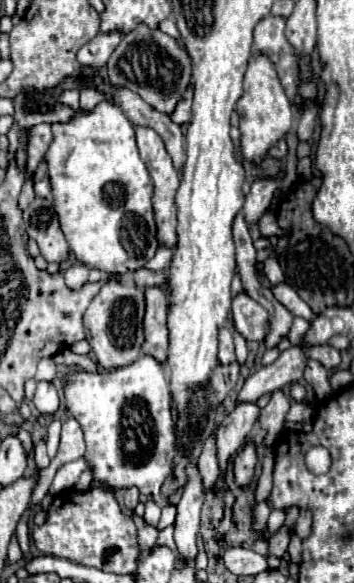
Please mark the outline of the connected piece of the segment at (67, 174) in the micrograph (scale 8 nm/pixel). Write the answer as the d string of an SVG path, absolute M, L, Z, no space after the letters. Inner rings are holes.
M101 101L91 113L77 113L69 123L53 125L53 137L45 153L53 203L77 261L111 275L145 267L159 239L151 209L153 183L139 157L131 121L117 105Z

